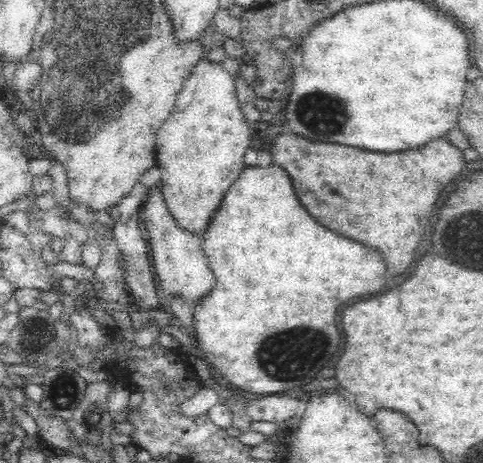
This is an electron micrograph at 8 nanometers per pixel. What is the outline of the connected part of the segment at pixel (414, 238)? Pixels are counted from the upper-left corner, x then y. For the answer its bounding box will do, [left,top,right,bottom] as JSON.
[270,130,464,276]

